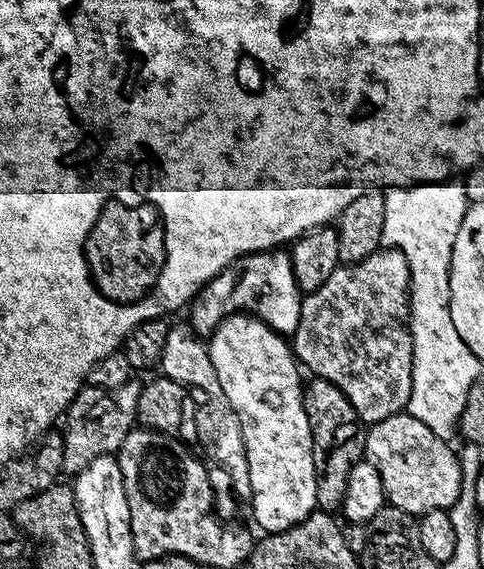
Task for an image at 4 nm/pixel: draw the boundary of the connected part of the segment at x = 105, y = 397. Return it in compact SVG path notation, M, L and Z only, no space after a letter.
M130 379L124 386L116 390L100 390L84 386L70 403L64 413L64 446L63 473L77 474L82 472L96 458L101 456L114 456L118 447L124 442L130 429L135 427L138 419L138 399L142 384L137 379Z

